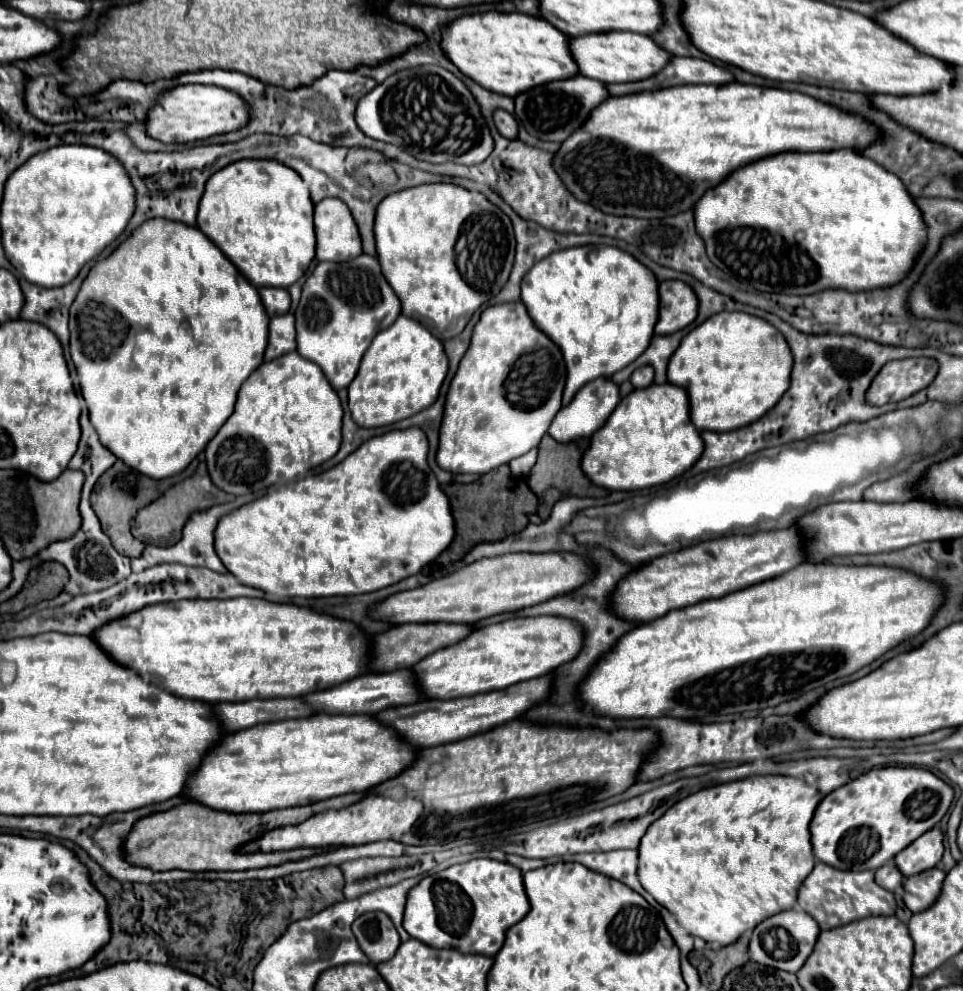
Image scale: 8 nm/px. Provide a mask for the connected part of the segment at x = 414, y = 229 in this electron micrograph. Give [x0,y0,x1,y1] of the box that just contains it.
[374,183,516,341]

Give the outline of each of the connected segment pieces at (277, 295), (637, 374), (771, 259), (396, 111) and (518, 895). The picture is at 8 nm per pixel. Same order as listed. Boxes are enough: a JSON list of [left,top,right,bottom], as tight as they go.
[[260,287,292,317],[630,367,654,387],[694,149,926,295],[356,65,494,165],[404,859,530,957]]

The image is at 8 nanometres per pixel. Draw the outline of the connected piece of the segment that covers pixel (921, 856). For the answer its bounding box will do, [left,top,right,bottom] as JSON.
[894,827,944,877]

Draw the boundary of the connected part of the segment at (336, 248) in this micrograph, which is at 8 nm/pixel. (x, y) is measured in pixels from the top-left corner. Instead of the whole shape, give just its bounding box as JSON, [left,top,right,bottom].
[316,197,362,261]

